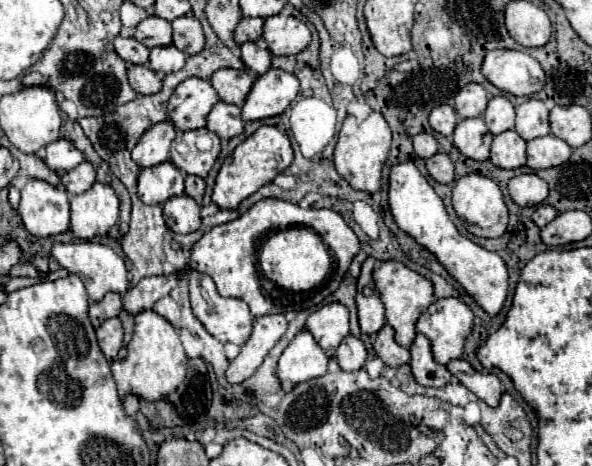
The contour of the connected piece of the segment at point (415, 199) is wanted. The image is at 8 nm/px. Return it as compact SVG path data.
M403 162L391 166L389 174L389 210L397 226L407 232L413 240L425 246L441 266L465 288L465 292L491 316L495 316L507 298L509 274L507 266L499 254L481 248L479 244L471 242L469 238L461 236L451 222L449 214L445 212L443 200L431 188L431 184L421 176L413 162Z

